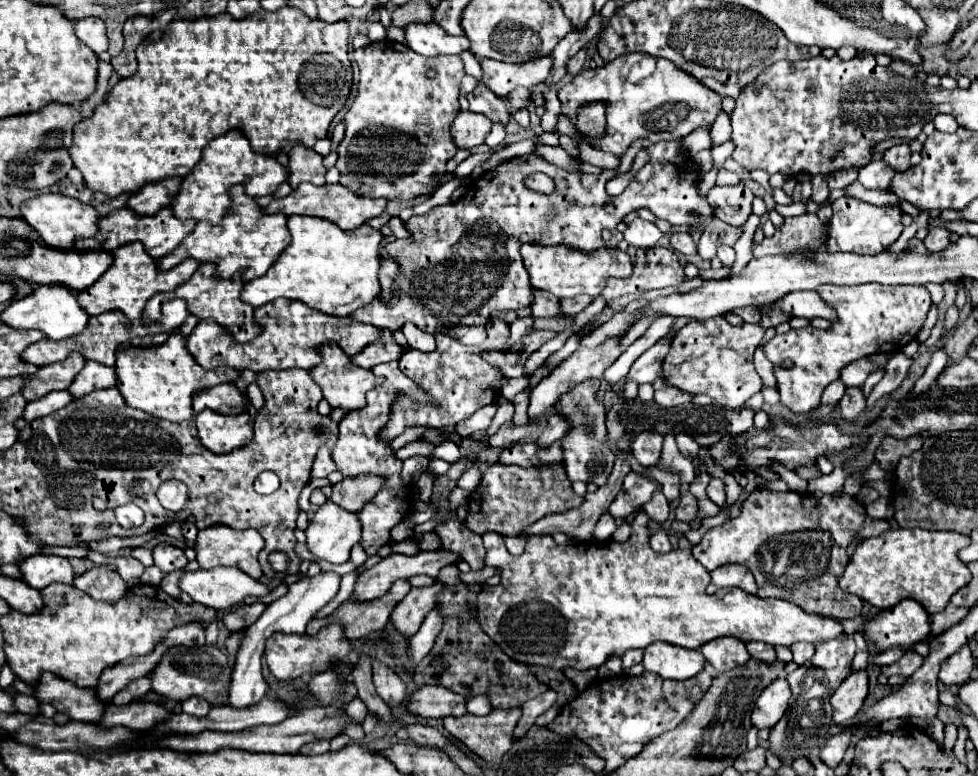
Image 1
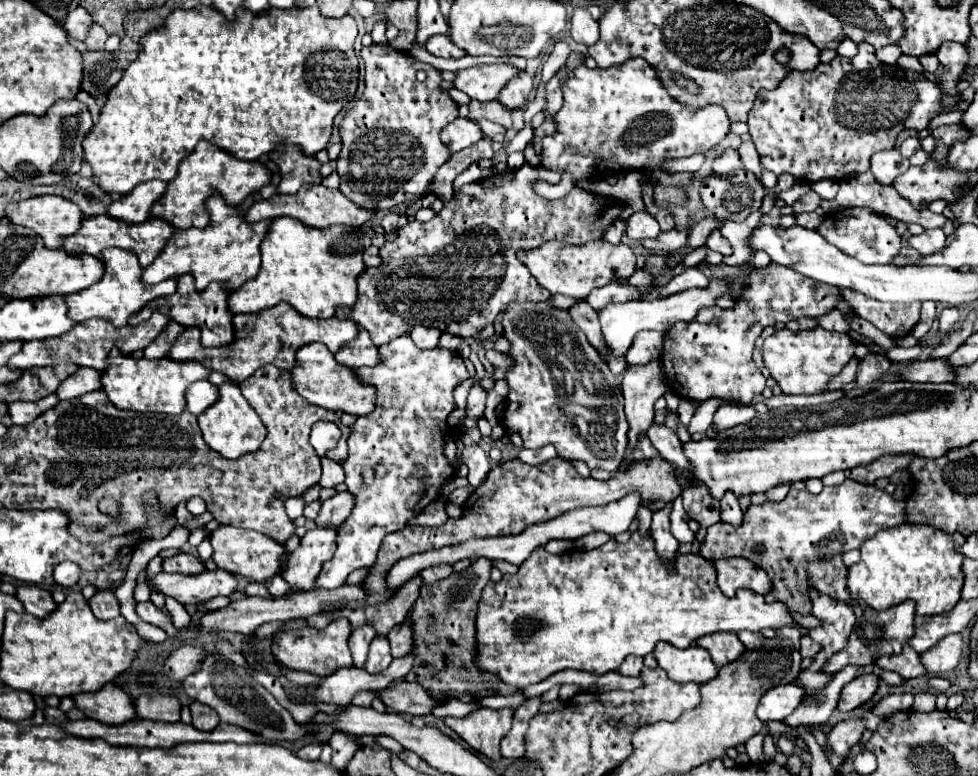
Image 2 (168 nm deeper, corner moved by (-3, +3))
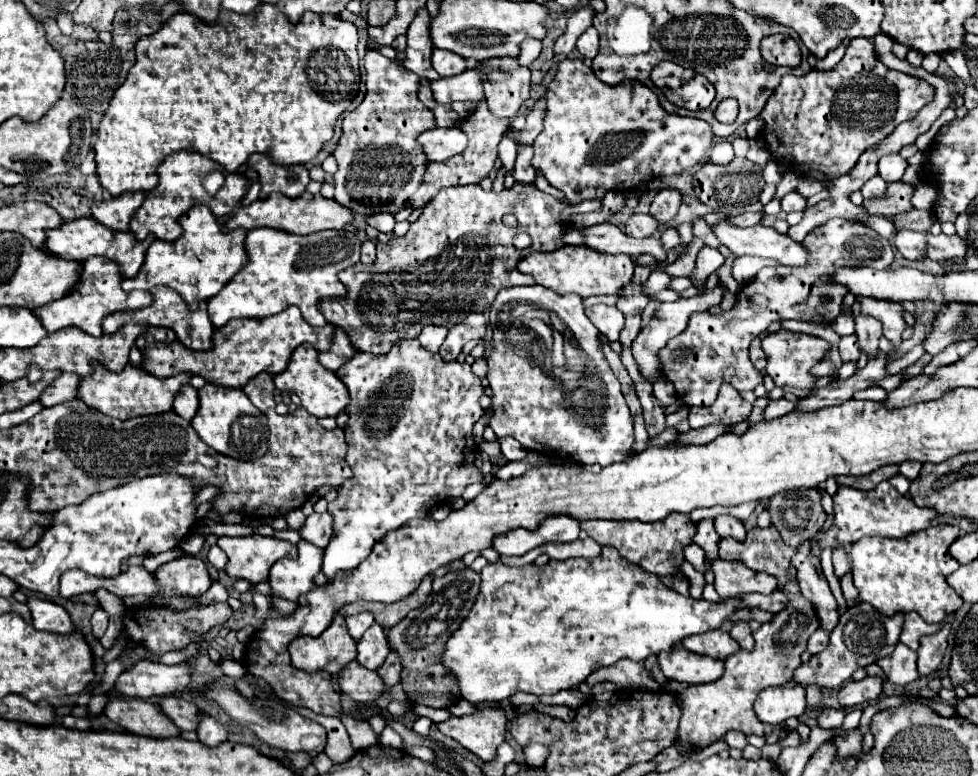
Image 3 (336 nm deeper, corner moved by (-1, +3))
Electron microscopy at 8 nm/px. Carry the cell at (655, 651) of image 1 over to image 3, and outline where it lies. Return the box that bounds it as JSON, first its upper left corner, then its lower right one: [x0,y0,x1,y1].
[657,647,723,683]

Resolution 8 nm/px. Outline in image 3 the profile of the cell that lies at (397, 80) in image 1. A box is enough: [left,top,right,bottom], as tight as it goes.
[333,49,435,215]

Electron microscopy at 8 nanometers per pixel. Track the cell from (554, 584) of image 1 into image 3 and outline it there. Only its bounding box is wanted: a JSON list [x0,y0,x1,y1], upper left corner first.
[443,547,741,703]

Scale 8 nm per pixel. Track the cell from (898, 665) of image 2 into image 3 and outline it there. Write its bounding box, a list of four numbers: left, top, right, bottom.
[877,643,917,685]

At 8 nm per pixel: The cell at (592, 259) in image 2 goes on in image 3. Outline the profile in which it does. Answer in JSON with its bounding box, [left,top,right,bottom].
[517,245,633,297]

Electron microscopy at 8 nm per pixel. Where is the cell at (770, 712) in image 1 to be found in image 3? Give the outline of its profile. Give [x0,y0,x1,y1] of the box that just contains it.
[755,687,805,725]

